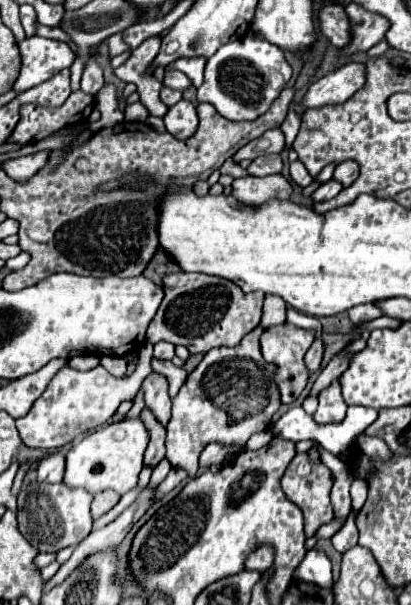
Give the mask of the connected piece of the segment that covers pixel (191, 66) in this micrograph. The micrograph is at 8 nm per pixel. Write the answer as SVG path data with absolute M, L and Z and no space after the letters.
M181 57L179 61L173 61L165 69L177 69L183 71L191 81L193 87L199 87L203 83L203 67L205 67L205 57Z

